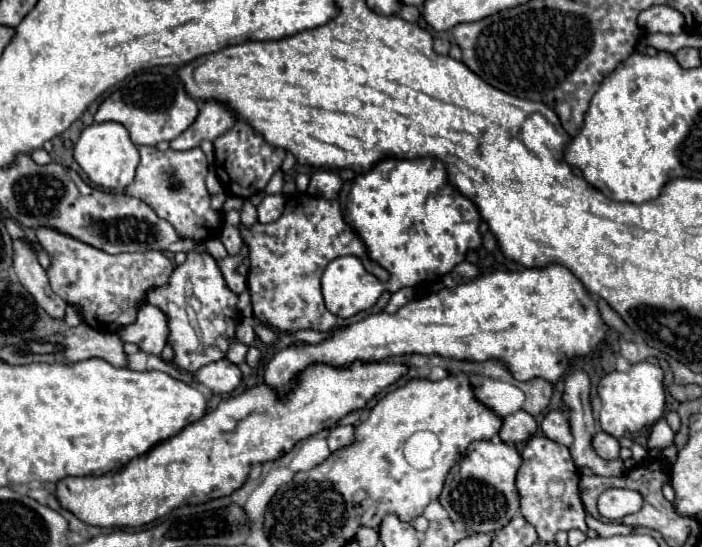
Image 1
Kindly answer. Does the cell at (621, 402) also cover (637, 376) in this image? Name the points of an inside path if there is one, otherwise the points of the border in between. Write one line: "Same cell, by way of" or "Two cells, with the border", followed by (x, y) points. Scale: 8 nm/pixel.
Same cell, by way of (632, 396), (643, 392)

